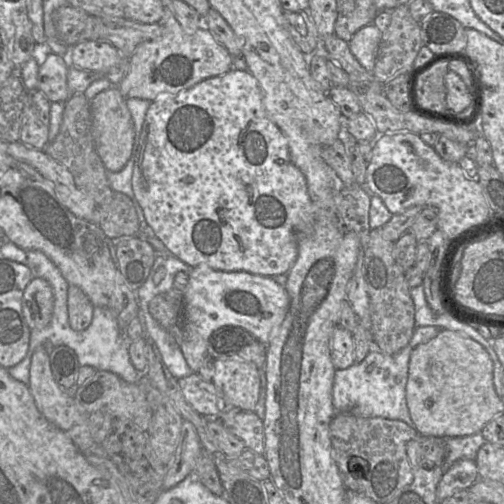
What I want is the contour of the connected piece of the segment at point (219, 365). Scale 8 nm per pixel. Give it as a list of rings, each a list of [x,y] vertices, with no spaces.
[[[215,360],[212,383],[237,409],[254,412],[262,394],[259,369],[243,360]]]

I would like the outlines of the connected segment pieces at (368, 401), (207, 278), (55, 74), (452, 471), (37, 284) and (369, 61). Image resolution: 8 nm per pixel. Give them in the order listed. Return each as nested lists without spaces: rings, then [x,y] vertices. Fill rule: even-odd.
[[[418,326],[409,343],[397,353],[386,354],[382,351],[370,351],[361,362],[354,363],[346,369],[336,369],[332,392],[332,403],[336,412],[401,420],[409,426],[415,427],[406,401],[411,352],[419,344],[435,338],[439,331],[440,328],[436,326]]]
[[[206,265],[193,267],[183,291],[183,336],[179,348],[194,373],[207,354],[211,334],[222,326],[245,329],[266,345],[271,333],[284,320],[289,307],[289,295],[280,279],[248,272],[226,272]]]
[[[50,53],[39,66],[37,89],[42,91],[50,102],[65,102],[70,92],[67,84],[67,74],[71,65],[68,65],[63,56]]]
[[[460,459],[456,461],[443,474],[438,484],[438,502],[441,503],[457,491],[468,490],[479,479],[478,469],[474,460]]]
[[[34,277],[26,286],[22,298],[22,312],[30,330],[41,330],[51,320],[54,294],[50,284]]]
[[[373,23],[358,30],[348,42],[349,49],[368,72],[375,66],[382,32]]]

